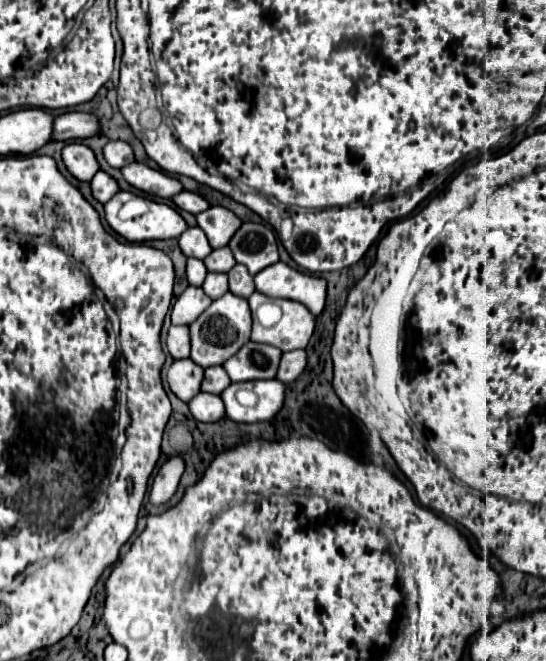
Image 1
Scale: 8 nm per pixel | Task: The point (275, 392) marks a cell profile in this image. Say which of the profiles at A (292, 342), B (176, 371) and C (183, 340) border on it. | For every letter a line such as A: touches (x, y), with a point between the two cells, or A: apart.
A: apart
B: apart
C: apart

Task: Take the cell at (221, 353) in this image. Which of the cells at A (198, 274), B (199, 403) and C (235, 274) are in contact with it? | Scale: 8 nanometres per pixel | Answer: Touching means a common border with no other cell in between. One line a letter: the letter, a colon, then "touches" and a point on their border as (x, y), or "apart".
A: apart
B: apart
C: touches (237, 295)

